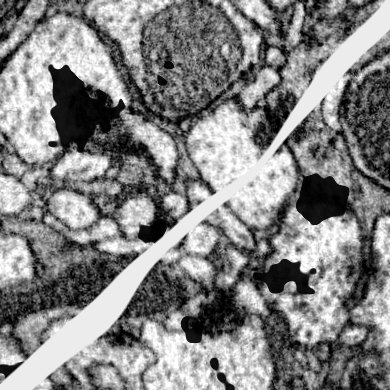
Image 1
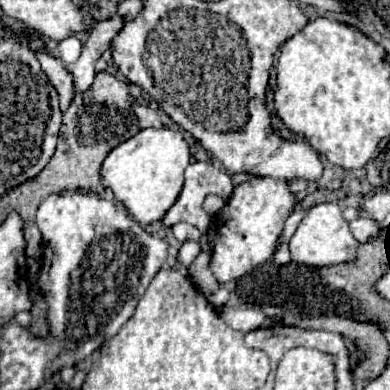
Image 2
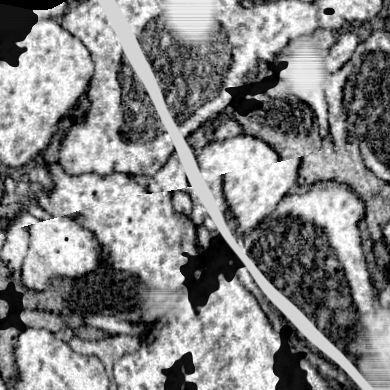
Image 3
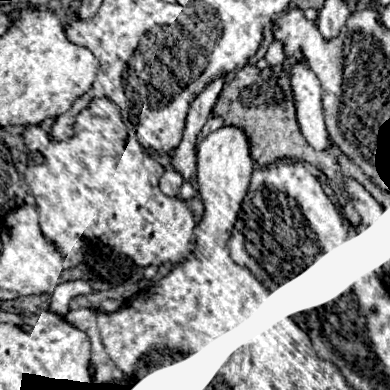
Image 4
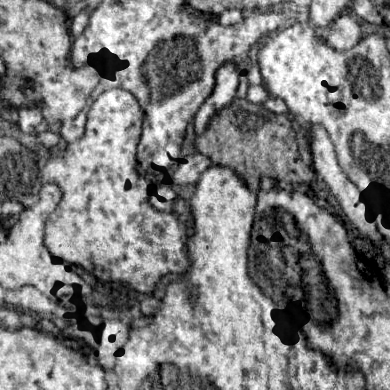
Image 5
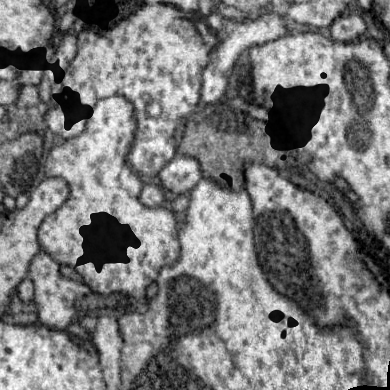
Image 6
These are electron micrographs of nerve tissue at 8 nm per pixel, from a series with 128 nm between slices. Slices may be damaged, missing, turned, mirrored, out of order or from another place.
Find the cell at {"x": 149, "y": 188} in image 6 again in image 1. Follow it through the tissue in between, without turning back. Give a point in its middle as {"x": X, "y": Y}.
{"x": 176, "y": 205}

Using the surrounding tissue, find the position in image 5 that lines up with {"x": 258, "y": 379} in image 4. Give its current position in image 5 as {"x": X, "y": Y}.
{"x": 247, "y": 386}

